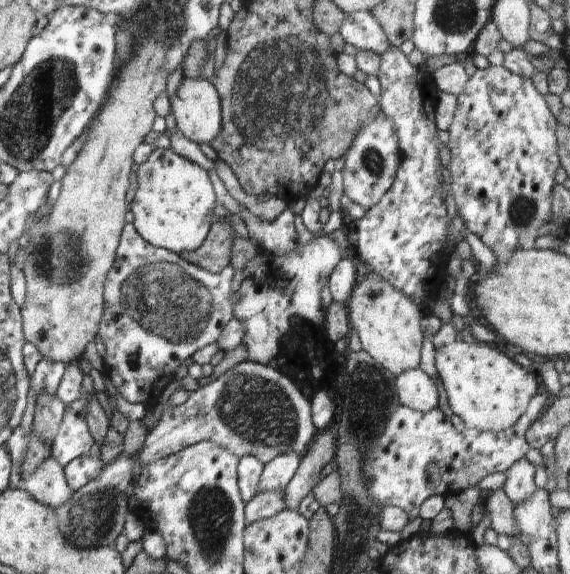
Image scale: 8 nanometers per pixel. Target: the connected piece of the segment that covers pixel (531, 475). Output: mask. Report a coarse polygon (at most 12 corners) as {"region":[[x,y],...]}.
{"region":[[526,458],[509,467],[502,491],[523,505],[537,491]]}

